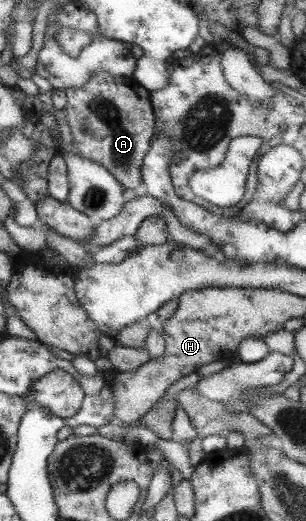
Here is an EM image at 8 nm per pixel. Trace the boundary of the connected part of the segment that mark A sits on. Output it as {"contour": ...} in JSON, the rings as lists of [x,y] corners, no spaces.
{"contour":[[[101,71],[91,73],[85,85],[69,87],[63,91],[67,99],[63,110],[74,152],[105,168],[124,190],[137,188],[142,183],[142,160],[154,134],[150,92],[132,77],[127,79]]]}

